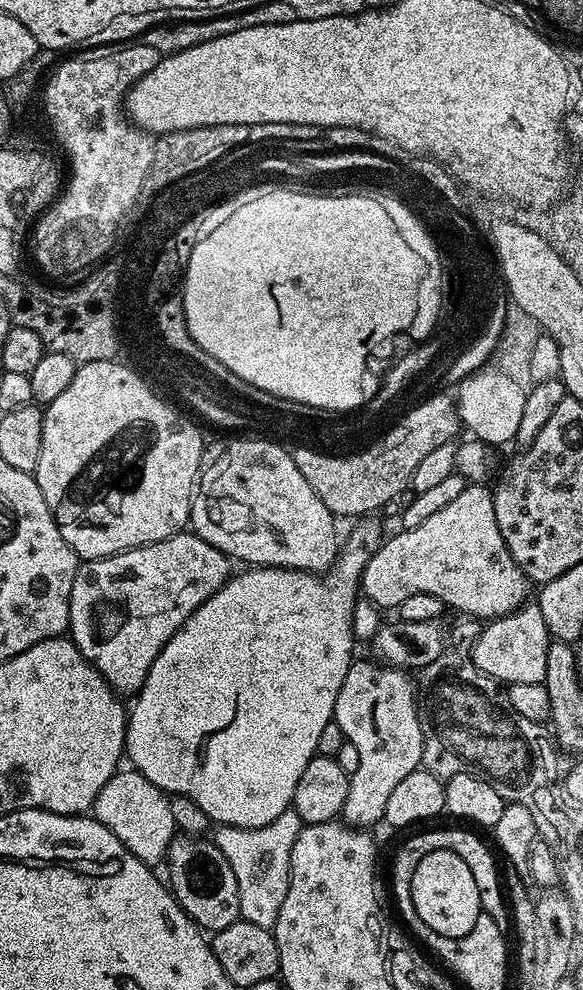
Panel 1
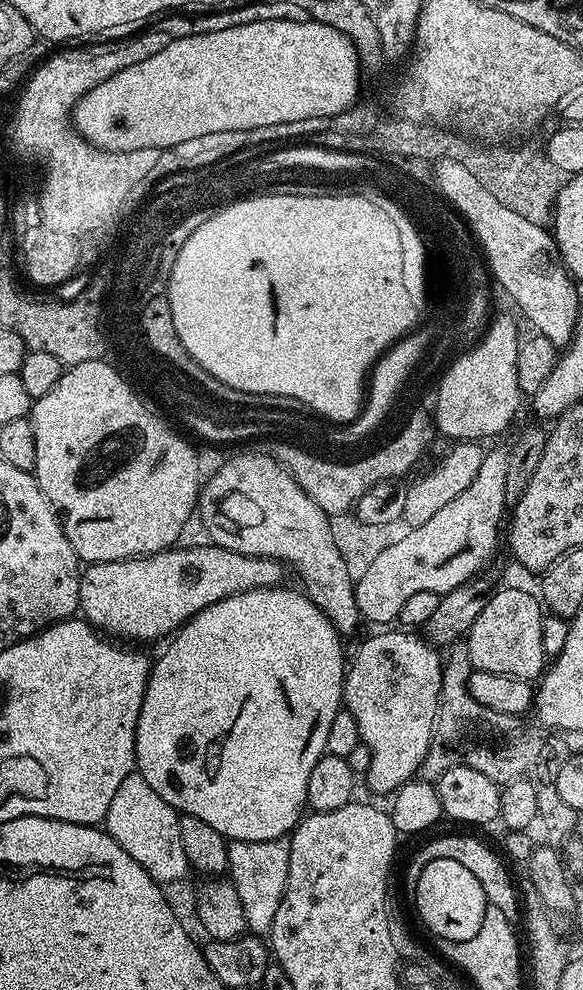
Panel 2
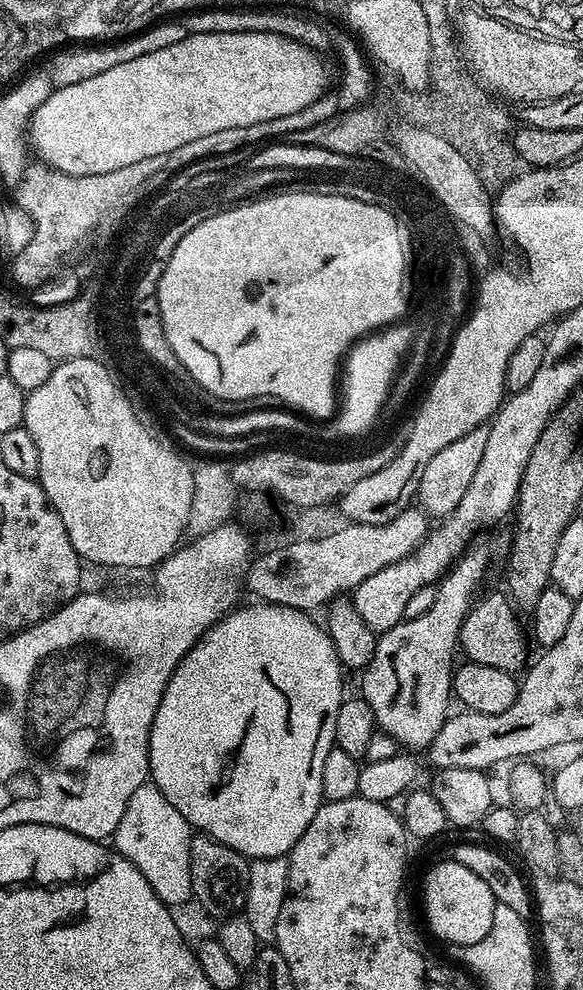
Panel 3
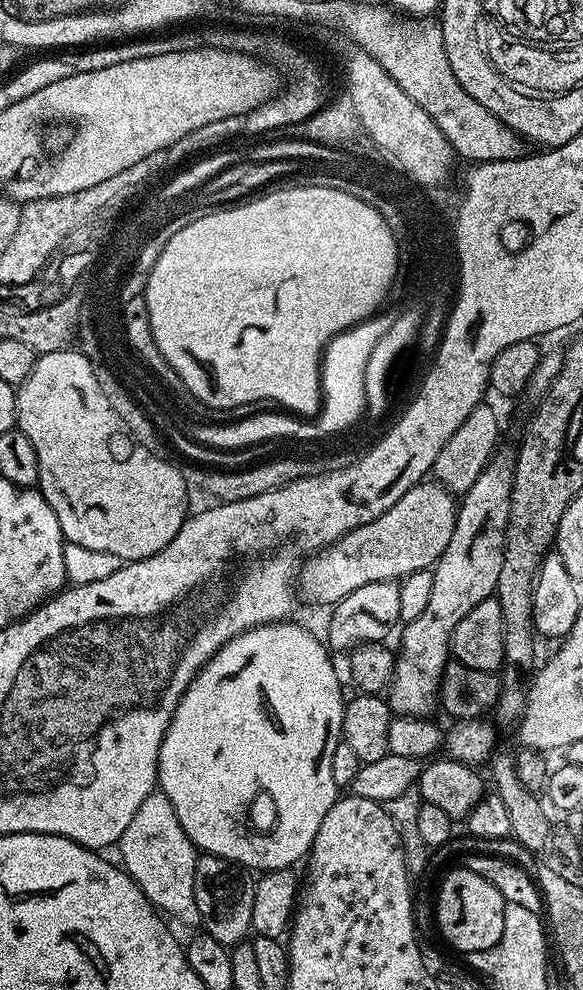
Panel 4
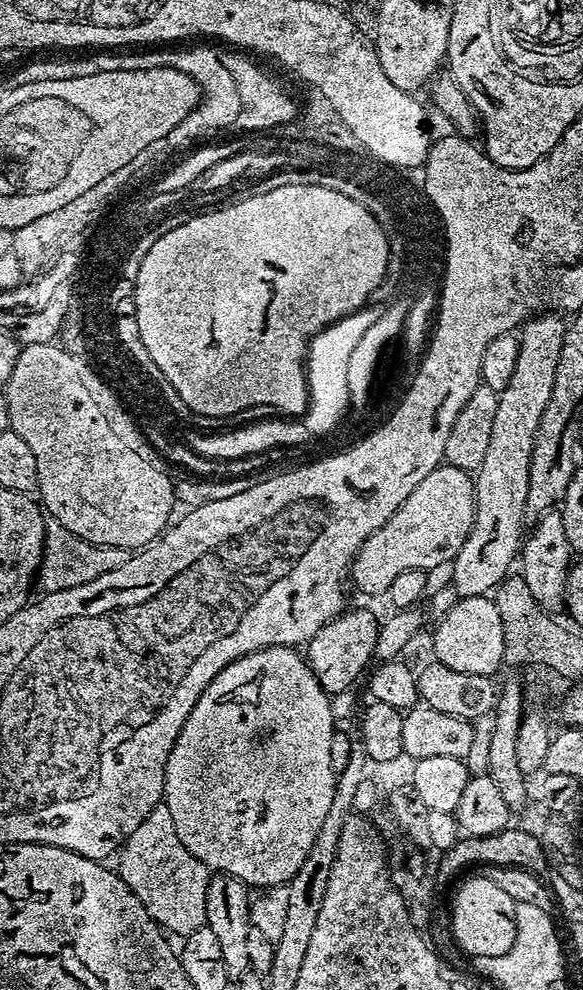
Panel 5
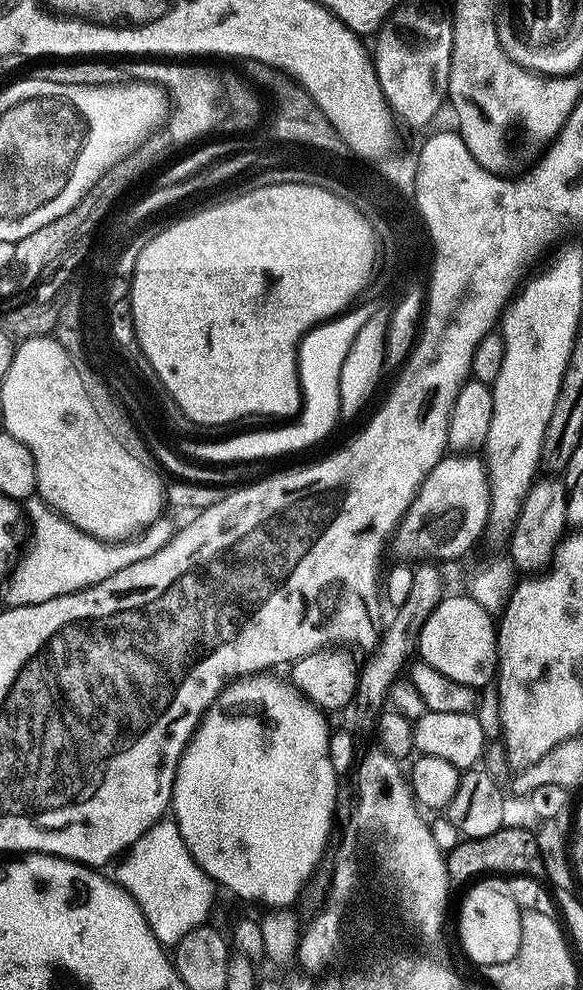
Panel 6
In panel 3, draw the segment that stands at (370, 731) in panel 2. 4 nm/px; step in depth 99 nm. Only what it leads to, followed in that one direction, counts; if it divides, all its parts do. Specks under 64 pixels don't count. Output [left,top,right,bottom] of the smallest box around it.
[359,542,488,749]

